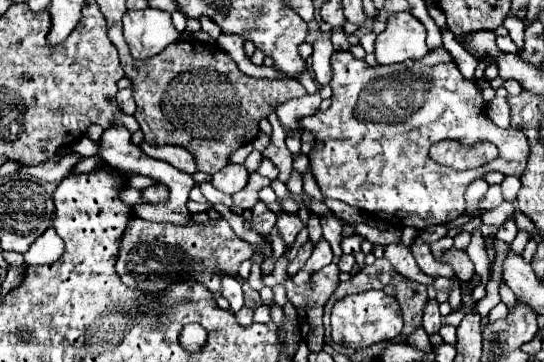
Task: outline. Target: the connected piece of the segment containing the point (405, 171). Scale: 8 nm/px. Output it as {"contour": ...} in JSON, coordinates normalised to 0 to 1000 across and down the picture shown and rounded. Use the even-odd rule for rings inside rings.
{"contour":[[[818,135],[792,141],[778,169],[744,169],[741,180],[697,180],[682,185],[660,169],[642,141],[616,141],[608,157],[612,180],[612,285],[601,307],[586,307],[568,323],[553,323],[550,345],[579,373],[568,456],[594,544],[623,550],[649,566],[686,599],[708,605],[726,627],[781,633],[789,622],[811,622],[840,605],[855,583],[855,528],[873,494],[888,494],[899,472],[921,472],[925,483],[958,489],[969,456],[969,378],[950,356],[917,356],[892,312],[895,285],[877,251],[873,224],[858,224],[840,191],[836,169]],[[833,384],[851,390],[855,406],[873,395],[910,395],[917,434],[881,467],[836,472],[800,450],[789,434],[789,406],[803,390]]]}

